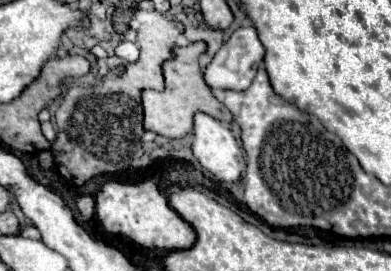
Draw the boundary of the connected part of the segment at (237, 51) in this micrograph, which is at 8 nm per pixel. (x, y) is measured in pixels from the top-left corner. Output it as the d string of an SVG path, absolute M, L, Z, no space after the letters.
M242 26L230 34L230 38L222 44L222 48L214 54L212 62L204 70L204 80L210 88L232 88L232 90L246 90L256 74L254 64L258 66L264 58L264 46L258 40L254 26Z

